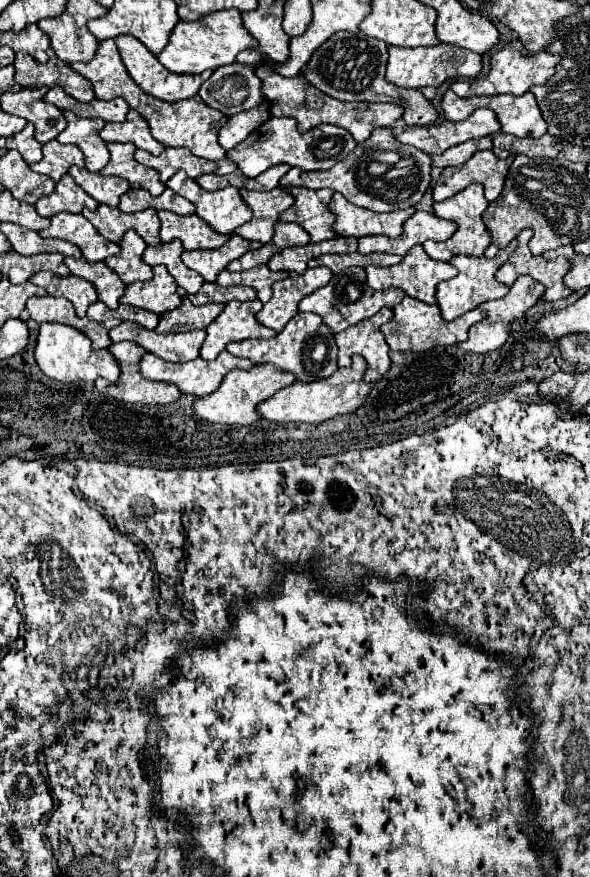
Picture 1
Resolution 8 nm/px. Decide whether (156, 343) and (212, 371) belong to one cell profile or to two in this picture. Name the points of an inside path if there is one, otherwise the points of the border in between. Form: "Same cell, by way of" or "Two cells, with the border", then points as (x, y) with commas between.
Two cells, with the border (147, 353), (155, 354), (158, 358), (171, 363), (186, 363), (199, 357)

